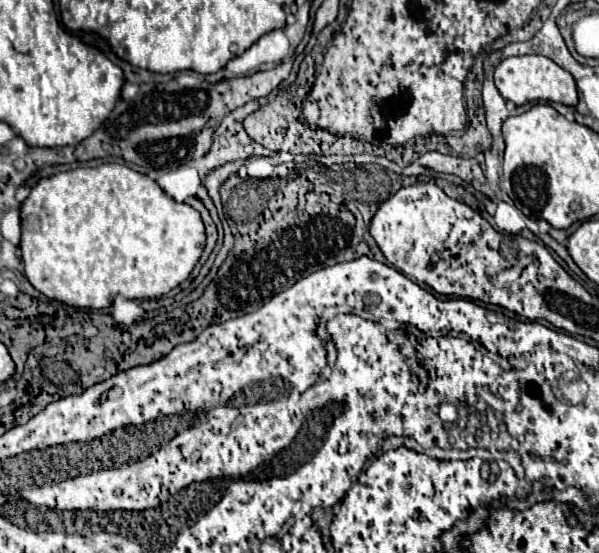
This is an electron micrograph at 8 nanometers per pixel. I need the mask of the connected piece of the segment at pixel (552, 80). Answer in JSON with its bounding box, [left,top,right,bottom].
[495,55,577,107]

